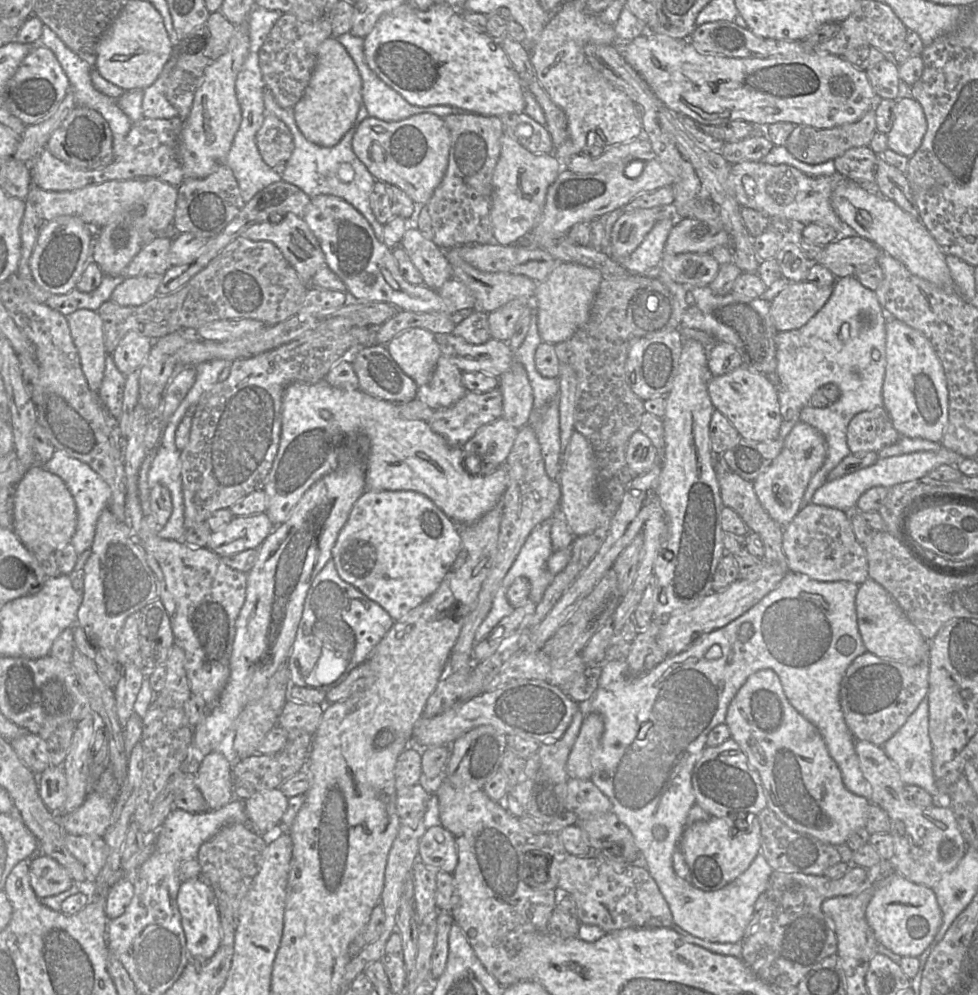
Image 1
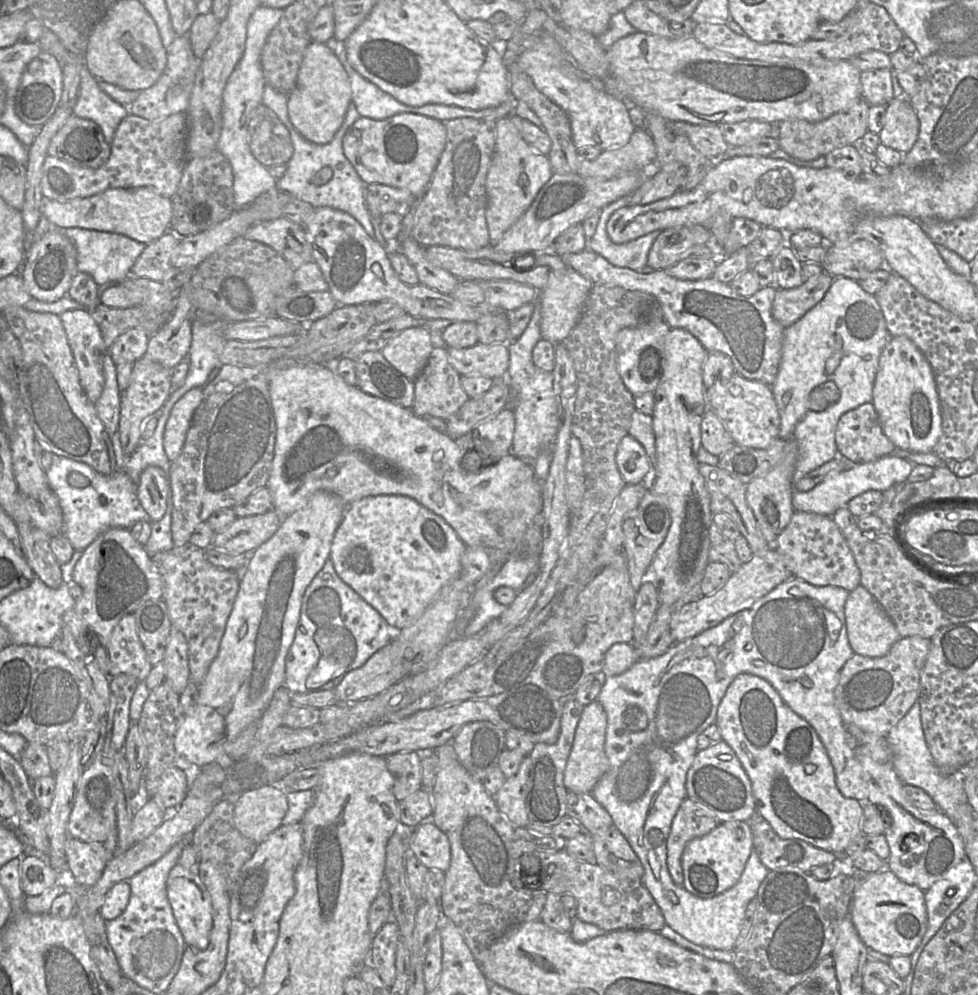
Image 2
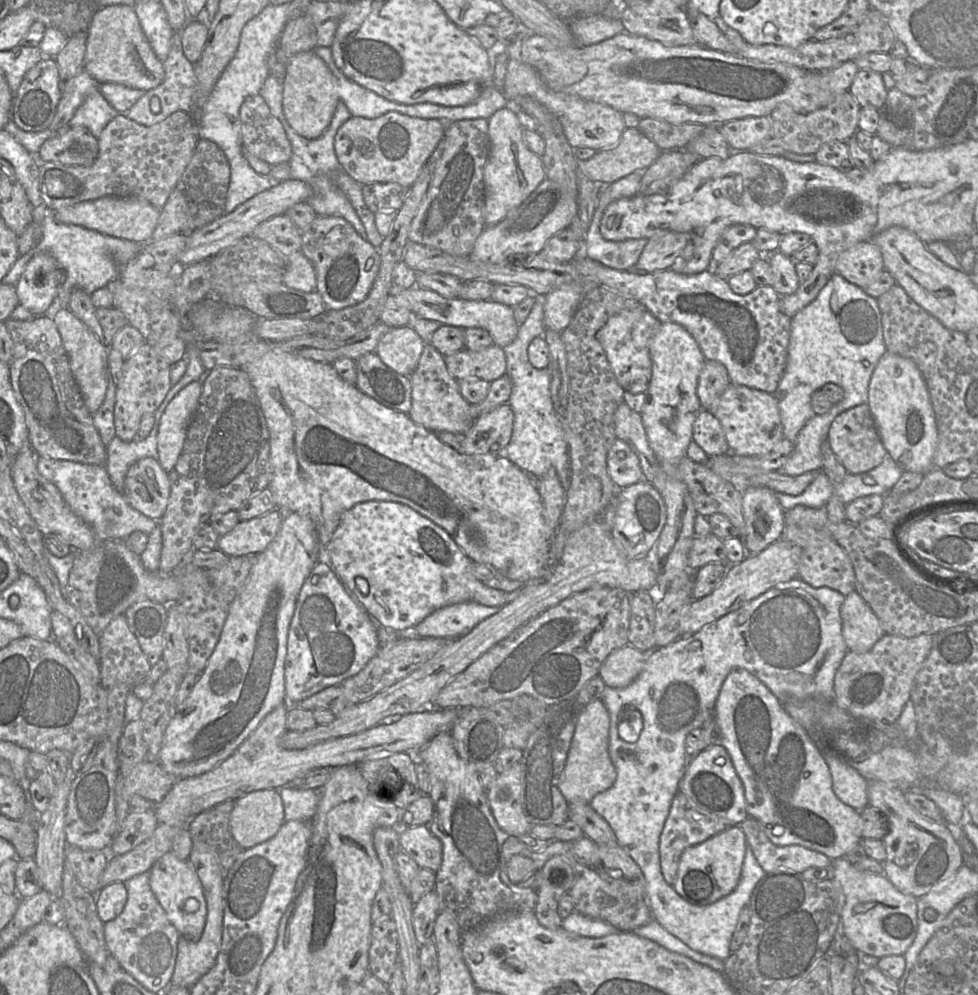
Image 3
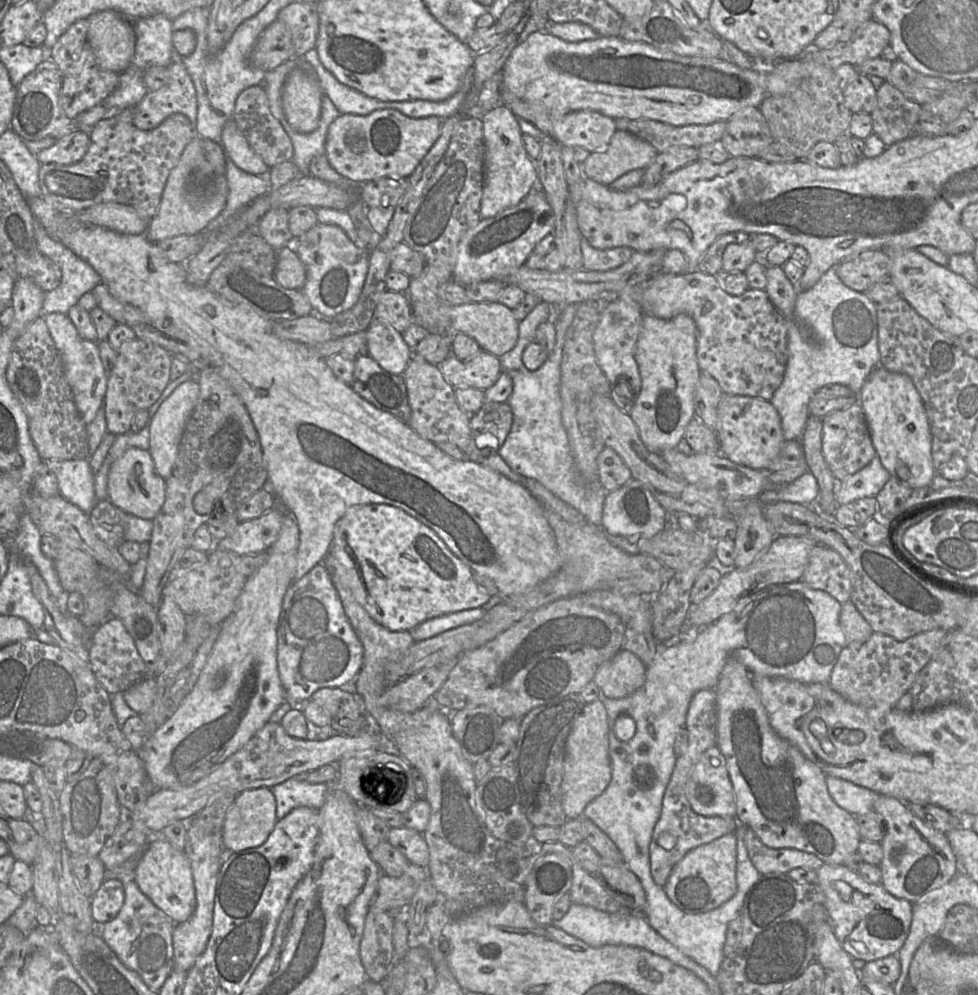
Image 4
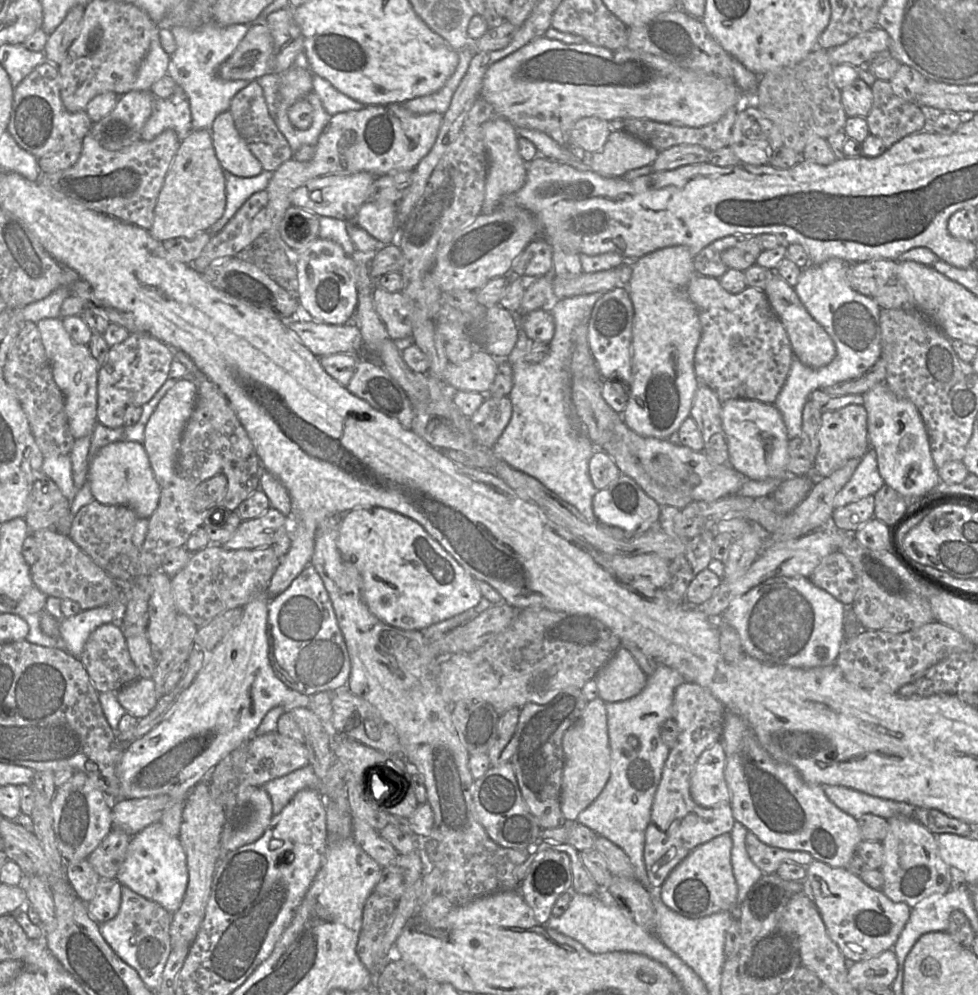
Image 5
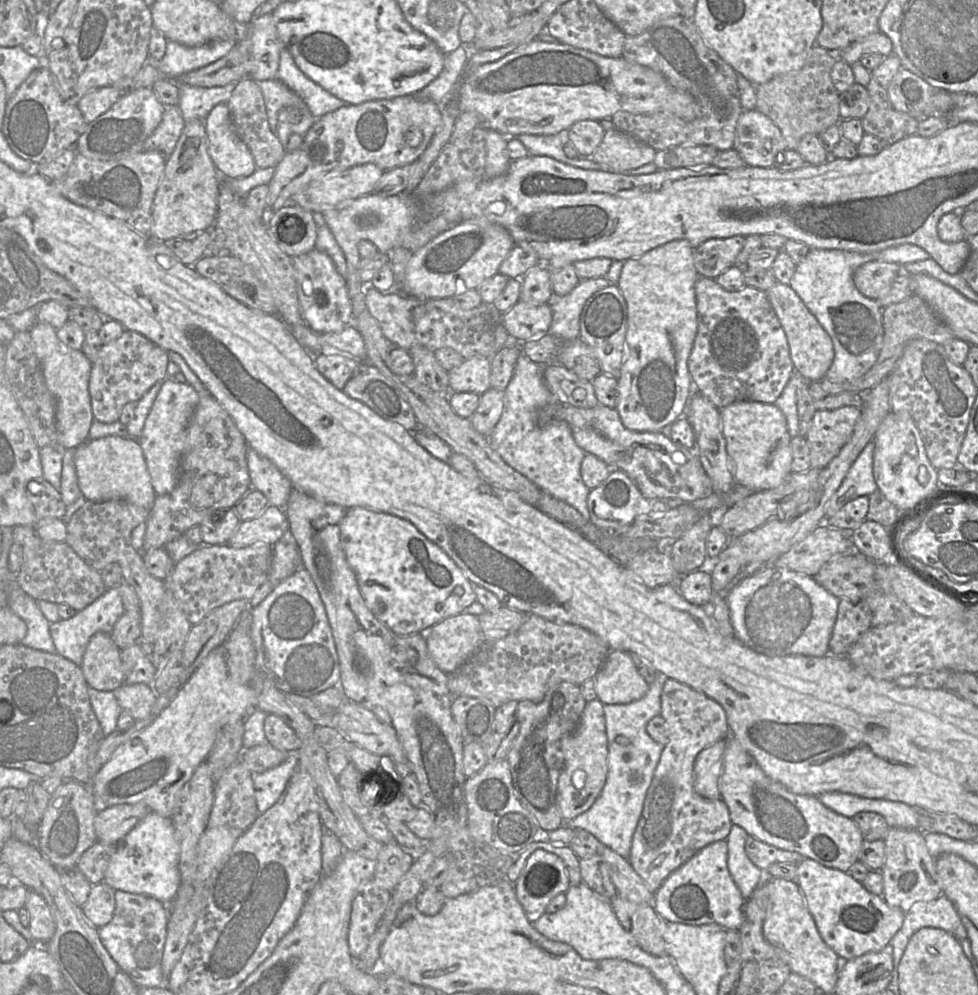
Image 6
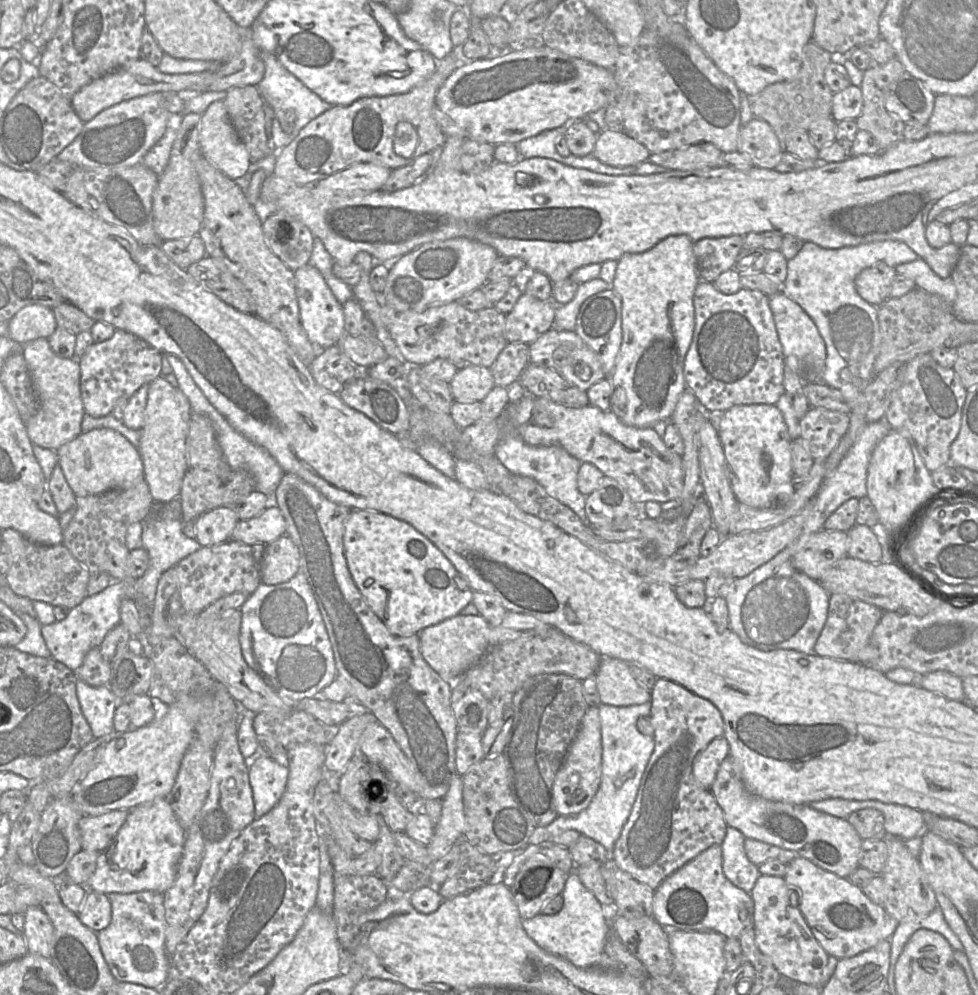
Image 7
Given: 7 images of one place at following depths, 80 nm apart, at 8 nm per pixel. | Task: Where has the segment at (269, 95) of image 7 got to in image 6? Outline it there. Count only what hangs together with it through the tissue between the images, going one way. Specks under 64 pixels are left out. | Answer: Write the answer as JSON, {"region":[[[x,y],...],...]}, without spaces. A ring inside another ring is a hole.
{"region":[[[286,49],[280,54],[276,79],[295,92],[316,119],[343,106],[348,106],[346,102],[332,95],[307,77],[297,67],[293,57]]]}

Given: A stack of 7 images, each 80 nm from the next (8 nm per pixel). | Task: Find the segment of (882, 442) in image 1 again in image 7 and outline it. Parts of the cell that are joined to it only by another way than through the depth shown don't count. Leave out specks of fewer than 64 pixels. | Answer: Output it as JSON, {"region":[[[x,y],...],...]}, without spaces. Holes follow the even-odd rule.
{"region":[[[810,407],[799,419],[800,437],[806,441],[814,461],[823,461],[836,448],[849,425],[849,413]]]}

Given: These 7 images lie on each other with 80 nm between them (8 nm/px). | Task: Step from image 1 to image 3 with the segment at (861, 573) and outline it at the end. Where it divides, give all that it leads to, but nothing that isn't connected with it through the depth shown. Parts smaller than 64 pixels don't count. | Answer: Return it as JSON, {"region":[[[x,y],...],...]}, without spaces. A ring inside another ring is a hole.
{"region":[[[785,526],[781,538],[800,547],[798,578],[814,588],[828,587],[847,596],[855,591],[855,573],[843,548],[826,532],[808,526]]]}

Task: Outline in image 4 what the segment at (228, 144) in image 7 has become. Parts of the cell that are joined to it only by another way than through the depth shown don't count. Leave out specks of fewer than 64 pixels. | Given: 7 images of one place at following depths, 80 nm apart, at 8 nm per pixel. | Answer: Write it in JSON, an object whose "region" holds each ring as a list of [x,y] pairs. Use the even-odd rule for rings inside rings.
{"region":[[[232,119],[222,129],[221,145],[226,156],[242,171],[256,176],[270,173],[271,168],[250,148]]]}

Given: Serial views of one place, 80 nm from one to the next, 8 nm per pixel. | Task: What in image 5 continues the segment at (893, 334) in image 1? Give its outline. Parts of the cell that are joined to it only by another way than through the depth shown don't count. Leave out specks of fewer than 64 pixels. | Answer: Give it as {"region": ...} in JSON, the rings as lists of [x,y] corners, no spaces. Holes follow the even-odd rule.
{"region":[[[883,382],[863,394],[863,407],[867,413],[869,445],[876,454],[884,483],[906,499],[921,499],[928,495],[941,480],[932,460],[923,420],[915,405],[896,396]]]}

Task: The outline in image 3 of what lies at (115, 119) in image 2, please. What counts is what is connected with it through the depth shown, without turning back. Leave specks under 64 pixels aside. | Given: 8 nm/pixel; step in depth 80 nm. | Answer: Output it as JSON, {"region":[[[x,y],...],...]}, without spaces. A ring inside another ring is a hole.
{"region":[[[97,88],[86,97],[66,128],[83,126],[98,138],[106,125],[119,114]]]}

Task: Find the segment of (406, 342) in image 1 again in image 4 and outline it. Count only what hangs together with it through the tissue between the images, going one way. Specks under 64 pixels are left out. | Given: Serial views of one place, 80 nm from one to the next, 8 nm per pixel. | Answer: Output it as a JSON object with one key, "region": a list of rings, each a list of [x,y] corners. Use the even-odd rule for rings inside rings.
{"region":[[[374,318],[366,330],[364,353],[371,356],[385,371],[403,375],[412,357],[402,333],[383,320]]]}

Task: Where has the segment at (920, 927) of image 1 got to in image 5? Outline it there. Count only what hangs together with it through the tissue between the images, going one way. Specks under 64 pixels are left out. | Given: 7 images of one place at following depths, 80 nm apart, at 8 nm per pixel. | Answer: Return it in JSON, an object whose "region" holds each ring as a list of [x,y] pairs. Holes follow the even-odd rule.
{"region":[[[814,860],[806,867],[806,872],[806,878],[803,880],[803,893],[813,901],[829,937],[846,959],[858,962],[878,956],[893,948],[909,919],[911,908],[907,904],[892,902],[880,889],[870,888],[862,882],[859,876],[850,873],[846,868],[835,868]]]}

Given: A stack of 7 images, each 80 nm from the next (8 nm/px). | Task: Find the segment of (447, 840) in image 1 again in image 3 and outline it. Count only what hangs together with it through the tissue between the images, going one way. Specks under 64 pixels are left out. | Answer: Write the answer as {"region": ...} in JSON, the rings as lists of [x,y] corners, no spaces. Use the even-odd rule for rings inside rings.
{"region":[[[428,825],[415,826],[402,829],[399,832],[399,843],[401,850],[409,855],[420,868],[425,868],[436,872],[442,863],[442,843],[434,836]]]}

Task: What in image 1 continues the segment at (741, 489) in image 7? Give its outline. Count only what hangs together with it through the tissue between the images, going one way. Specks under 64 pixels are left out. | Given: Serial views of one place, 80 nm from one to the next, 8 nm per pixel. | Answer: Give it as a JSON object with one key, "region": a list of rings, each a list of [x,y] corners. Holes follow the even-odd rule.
{"region":[[[739,366],[715,377],[709,376],[707,391],[715,409],[720,411],[743,439],[756,442],[778,438],[781,424],[777,386],[769,376]]]}

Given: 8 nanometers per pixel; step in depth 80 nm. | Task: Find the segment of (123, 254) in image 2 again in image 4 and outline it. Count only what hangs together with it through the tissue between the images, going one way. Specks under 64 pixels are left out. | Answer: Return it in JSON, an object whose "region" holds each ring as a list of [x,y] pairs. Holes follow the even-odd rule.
{"region":[[[34,220],[34,235],[38,250],[52,260],[62,272],[60,285],[56,289],[46,293],[39,317],[45,317],[55,312],[68,314],[69,309],[77,304],[84,294],[91,292],[101,283],[101,277],[89,263],[78,257],[61,242],[53,239],[36,220]]]}

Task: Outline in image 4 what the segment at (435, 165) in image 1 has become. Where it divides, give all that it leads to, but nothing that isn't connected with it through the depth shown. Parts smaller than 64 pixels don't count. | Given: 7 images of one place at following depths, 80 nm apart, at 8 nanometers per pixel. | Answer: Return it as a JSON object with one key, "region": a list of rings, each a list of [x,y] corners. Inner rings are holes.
{"region":[[[394,109],[368,115],[340,114],[329,126],[325,153],[330,165],[354,185],[384,177],[408,178],[439,138],[442,119],[410,118]]]}

